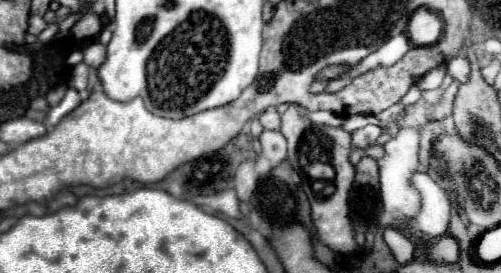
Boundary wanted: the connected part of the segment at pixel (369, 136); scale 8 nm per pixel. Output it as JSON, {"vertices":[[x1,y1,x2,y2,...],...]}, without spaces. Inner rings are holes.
{"vertices":[[365,125,353,133,353,145,355,147,367,147,377,141,377,137,383,133,379,125]]}

